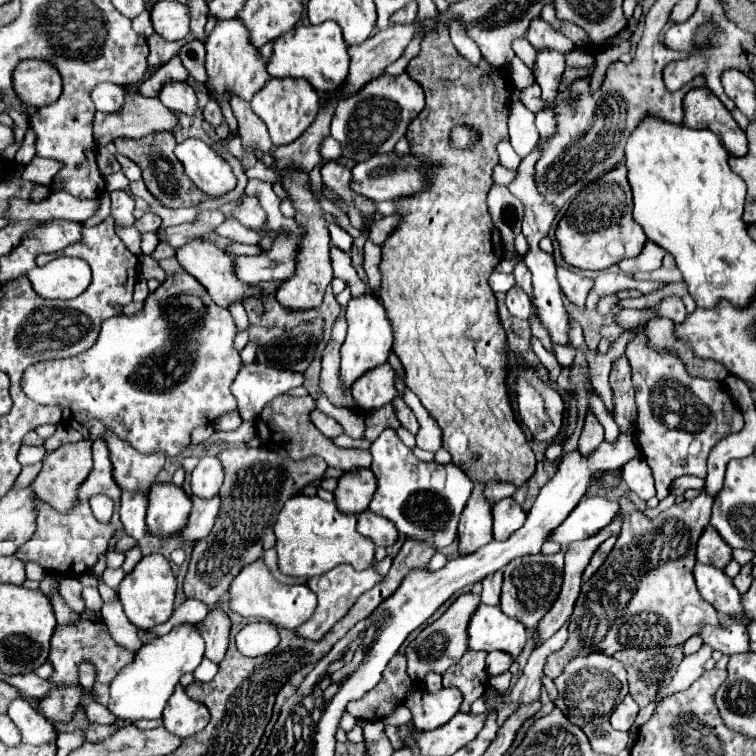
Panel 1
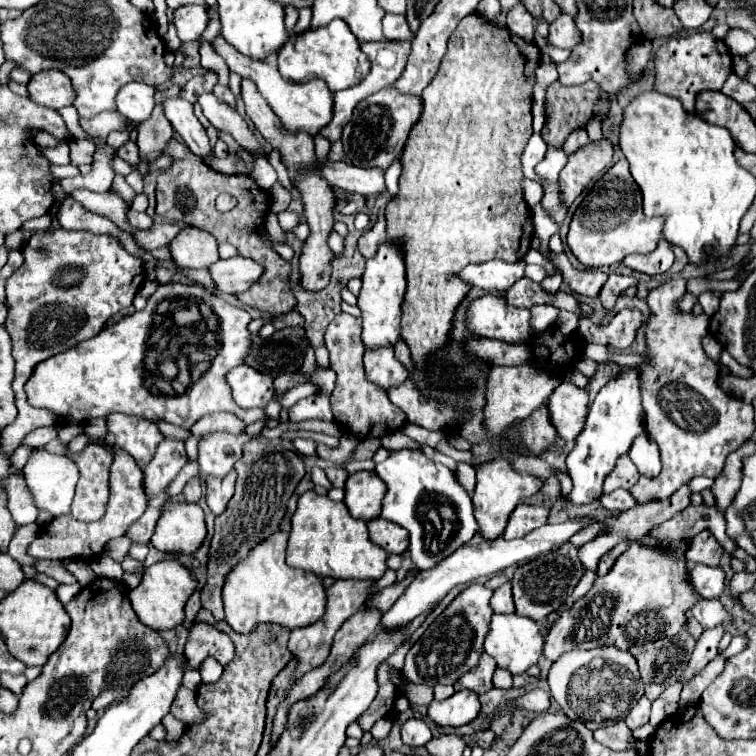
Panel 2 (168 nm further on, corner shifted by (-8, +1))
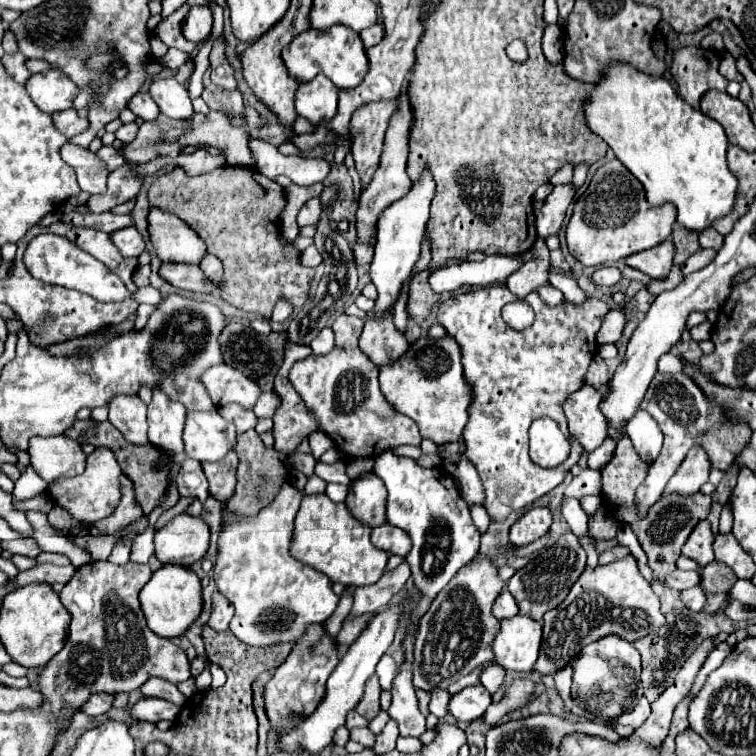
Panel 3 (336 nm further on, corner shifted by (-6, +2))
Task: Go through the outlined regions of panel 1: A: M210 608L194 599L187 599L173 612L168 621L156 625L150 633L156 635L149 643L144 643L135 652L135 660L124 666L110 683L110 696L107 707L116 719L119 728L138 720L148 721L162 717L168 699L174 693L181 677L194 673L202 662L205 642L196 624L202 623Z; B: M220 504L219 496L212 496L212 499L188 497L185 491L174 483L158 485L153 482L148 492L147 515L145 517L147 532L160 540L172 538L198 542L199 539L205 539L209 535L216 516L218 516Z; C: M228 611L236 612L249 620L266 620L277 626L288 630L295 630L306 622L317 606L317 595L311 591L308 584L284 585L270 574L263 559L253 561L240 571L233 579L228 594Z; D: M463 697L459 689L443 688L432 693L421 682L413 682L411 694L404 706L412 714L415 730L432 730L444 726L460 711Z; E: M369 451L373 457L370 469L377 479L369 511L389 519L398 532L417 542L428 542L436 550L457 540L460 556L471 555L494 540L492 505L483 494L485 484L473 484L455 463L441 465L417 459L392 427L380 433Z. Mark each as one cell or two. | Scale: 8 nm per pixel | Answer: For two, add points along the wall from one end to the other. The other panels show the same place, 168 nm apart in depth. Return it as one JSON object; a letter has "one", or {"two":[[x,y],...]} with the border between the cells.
{"A":{"two":[[195,624],[193,622],[180,622],[168,632],[156,636]]},"B":{"two":[[191,497],[190,511],[183,528],[169,537]]},"C":"one","D":"one","E":{"two":[[473,484],[465,507],[461,511],[457,522],[457,539]]}}

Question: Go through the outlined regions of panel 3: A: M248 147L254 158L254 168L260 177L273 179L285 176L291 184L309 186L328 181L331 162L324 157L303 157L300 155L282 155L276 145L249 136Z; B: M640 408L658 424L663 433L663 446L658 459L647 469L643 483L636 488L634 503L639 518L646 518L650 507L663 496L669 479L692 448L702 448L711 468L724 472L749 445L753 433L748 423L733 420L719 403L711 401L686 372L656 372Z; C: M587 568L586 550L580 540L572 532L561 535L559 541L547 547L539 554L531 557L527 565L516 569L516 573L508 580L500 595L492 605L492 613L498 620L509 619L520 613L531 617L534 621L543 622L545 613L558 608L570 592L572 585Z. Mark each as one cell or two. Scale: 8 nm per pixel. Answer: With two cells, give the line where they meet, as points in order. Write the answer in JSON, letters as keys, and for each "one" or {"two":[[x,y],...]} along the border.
{"A":"one","B":"one","C":{"two":[[506,585],[507,590],[515,600],[519,612]]}}

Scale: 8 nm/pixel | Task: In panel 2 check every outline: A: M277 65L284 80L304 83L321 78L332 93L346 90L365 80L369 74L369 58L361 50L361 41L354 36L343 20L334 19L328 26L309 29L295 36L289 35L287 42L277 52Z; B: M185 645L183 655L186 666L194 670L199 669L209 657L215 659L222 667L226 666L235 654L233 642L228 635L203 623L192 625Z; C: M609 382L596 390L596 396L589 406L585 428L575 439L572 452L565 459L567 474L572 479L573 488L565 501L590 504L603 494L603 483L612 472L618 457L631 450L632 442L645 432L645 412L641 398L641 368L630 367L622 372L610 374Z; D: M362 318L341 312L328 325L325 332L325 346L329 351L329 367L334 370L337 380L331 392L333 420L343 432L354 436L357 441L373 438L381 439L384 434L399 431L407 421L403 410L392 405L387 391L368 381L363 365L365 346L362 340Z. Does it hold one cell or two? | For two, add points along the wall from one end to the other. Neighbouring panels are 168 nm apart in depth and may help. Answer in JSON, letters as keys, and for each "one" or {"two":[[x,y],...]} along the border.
{"A":"one","B":"one","C":"one","D":"one"}

